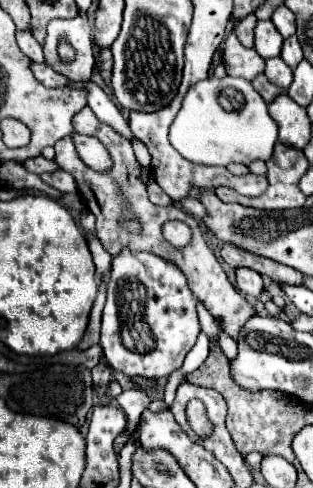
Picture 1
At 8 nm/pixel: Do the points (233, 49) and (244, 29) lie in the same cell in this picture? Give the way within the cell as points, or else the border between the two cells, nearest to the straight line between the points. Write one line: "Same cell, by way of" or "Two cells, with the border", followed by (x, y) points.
Two cells, with the border (233, 32), (235, 32), (237, 38), (240, 40), (240, 43), (244, 45), (244, 47), (253, 48)

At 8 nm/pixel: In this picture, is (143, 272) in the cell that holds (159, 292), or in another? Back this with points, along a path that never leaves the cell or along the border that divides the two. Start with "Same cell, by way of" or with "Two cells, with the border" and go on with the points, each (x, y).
Same cell, by way of (151, 283)

